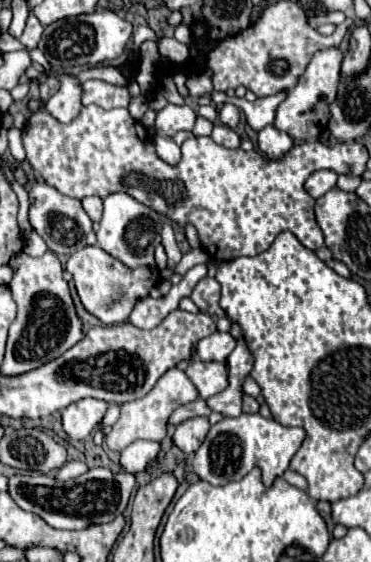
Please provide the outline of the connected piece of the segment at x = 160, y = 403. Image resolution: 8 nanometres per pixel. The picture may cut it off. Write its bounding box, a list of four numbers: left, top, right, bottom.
[105,367,199,451]

